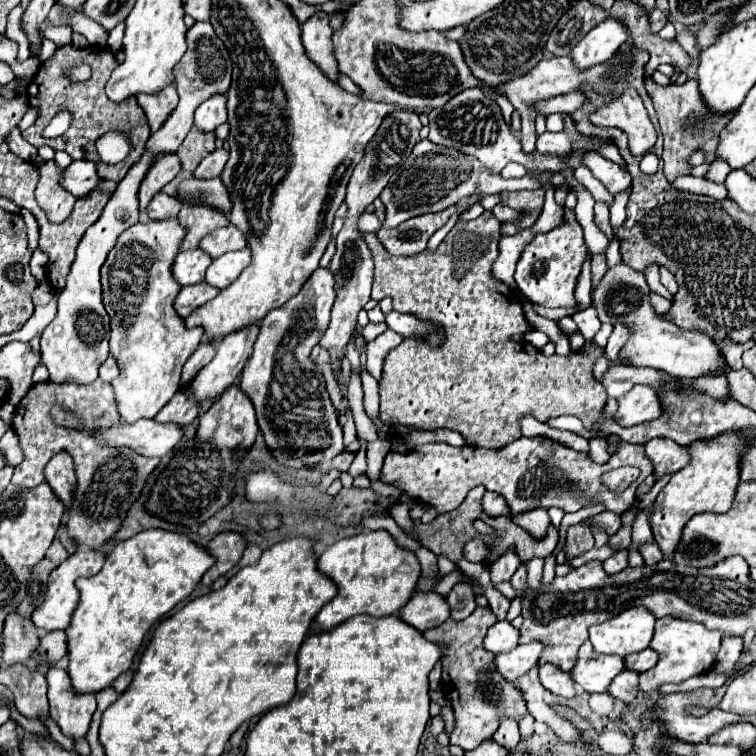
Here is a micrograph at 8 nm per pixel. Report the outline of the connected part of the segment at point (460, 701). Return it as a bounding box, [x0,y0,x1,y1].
[424,608,528,750]

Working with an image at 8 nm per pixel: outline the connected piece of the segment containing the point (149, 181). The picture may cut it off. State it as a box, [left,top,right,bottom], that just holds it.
[138,152,180,210]

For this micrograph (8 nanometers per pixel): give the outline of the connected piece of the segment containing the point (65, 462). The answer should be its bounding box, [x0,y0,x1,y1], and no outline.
[44,454,76,508]

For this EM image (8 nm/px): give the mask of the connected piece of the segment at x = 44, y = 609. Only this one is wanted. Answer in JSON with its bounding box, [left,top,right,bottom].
[32,548,104,634]

